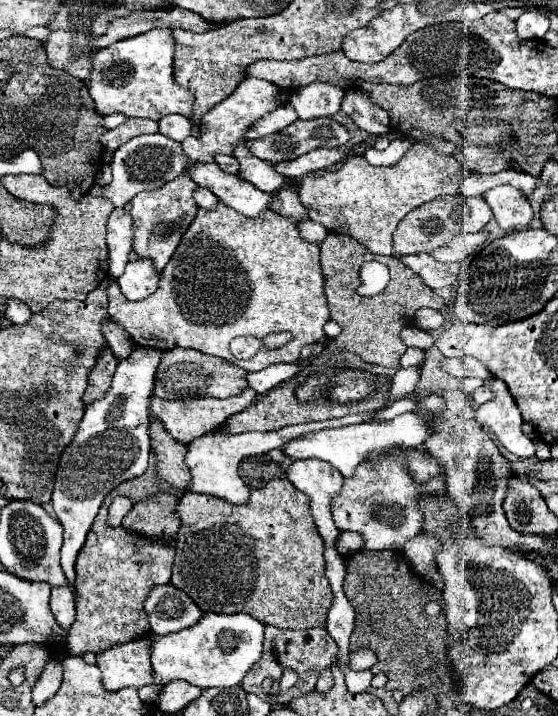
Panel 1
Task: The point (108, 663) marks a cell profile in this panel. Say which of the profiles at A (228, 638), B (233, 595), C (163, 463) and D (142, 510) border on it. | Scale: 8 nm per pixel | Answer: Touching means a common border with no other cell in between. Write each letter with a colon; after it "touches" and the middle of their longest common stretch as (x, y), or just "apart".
A: touches (150, 663)
B: apart
C: apart
D: apart

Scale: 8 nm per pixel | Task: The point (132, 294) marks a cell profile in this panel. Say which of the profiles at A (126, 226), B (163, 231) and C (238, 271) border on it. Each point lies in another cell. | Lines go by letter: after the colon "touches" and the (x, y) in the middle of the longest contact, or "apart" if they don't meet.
A: touches (123, 271)
B: touches (151, 262)
C: touches (141, 299)

